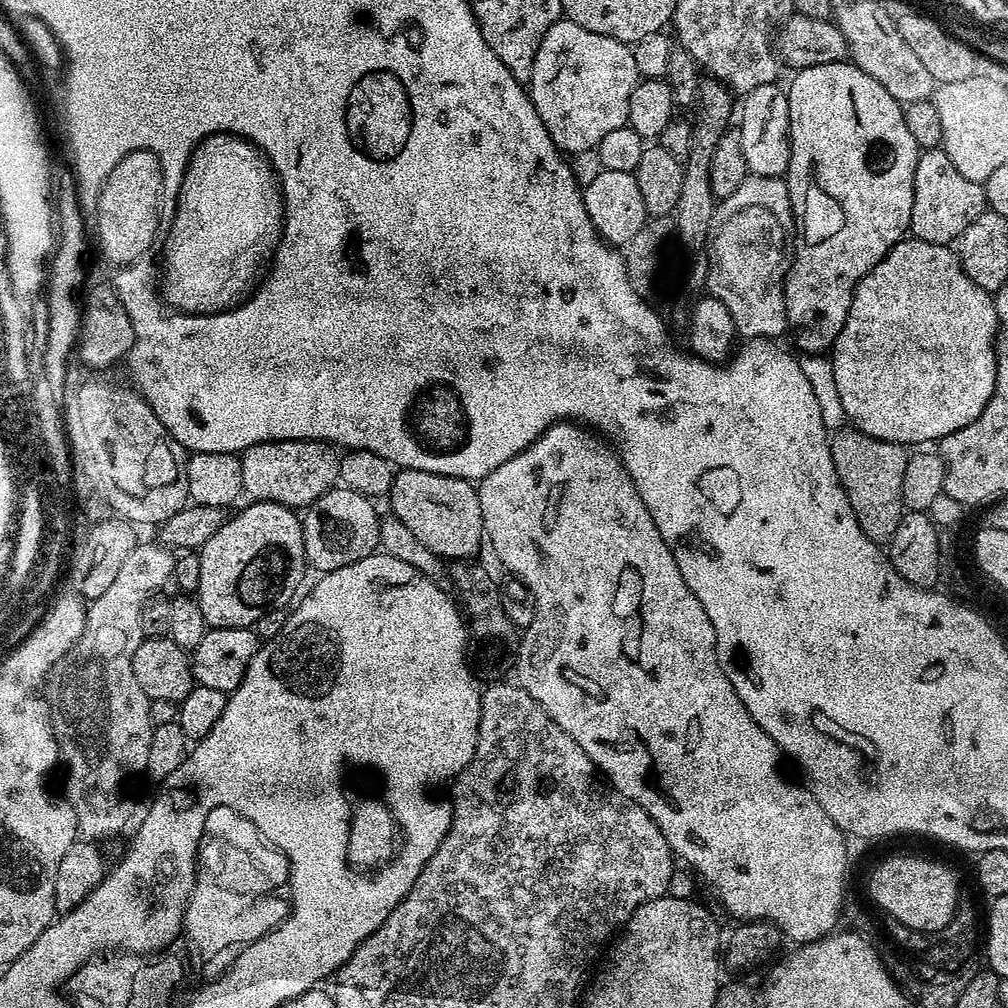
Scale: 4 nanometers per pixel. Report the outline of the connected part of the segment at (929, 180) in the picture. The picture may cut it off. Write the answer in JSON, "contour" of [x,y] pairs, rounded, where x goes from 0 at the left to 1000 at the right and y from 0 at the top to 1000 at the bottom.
{"contour":[[[936,146],[916,148],[907,169],[907,204],[904,233],[915,240],[943,243],[951,239],[954,228],[978,209],[976,185],[962,181],[942,161]]]}

